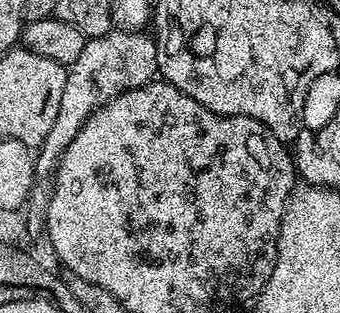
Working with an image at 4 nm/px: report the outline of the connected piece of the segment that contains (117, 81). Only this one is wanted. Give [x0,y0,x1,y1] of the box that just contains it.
[35,31,158,176]

